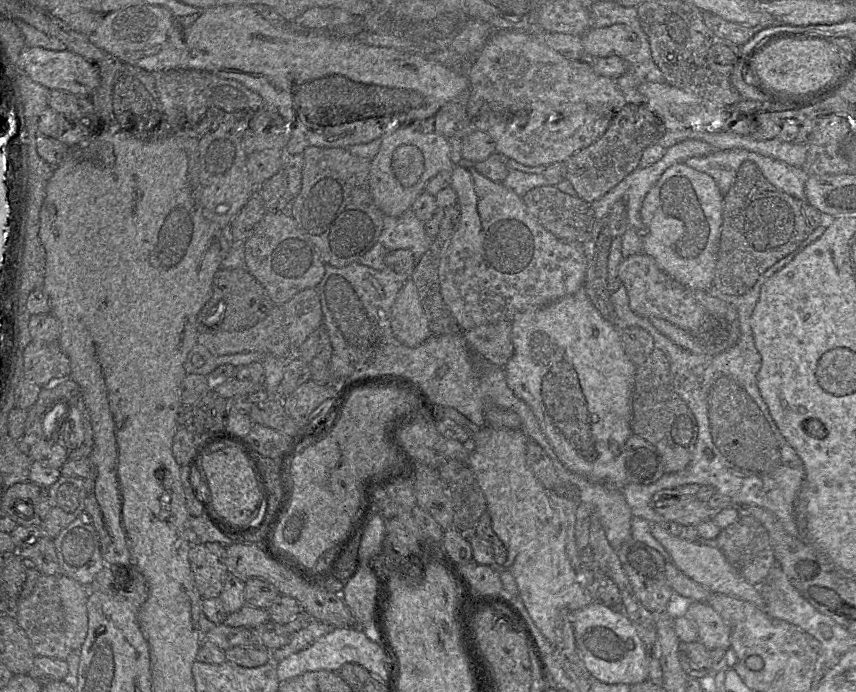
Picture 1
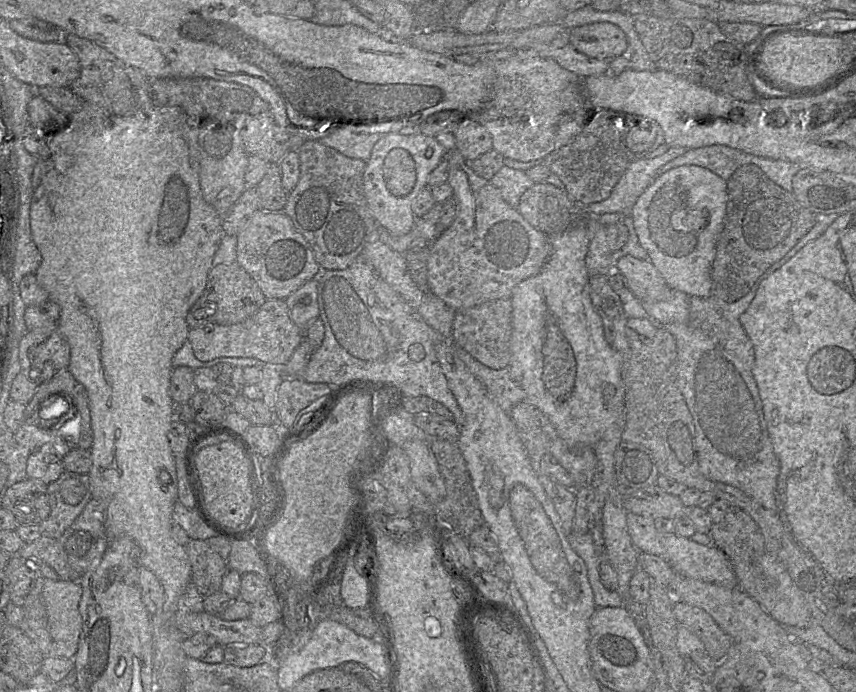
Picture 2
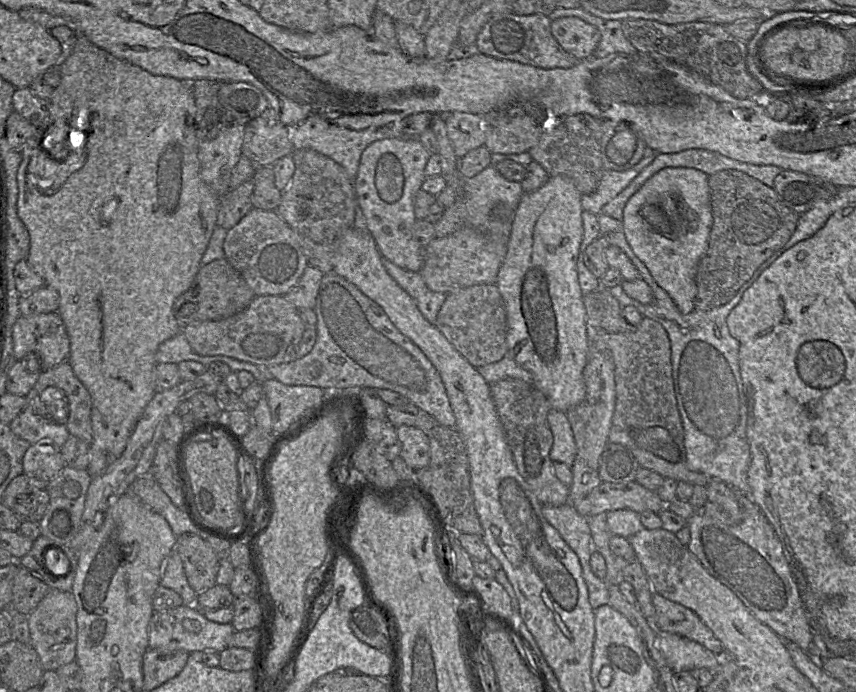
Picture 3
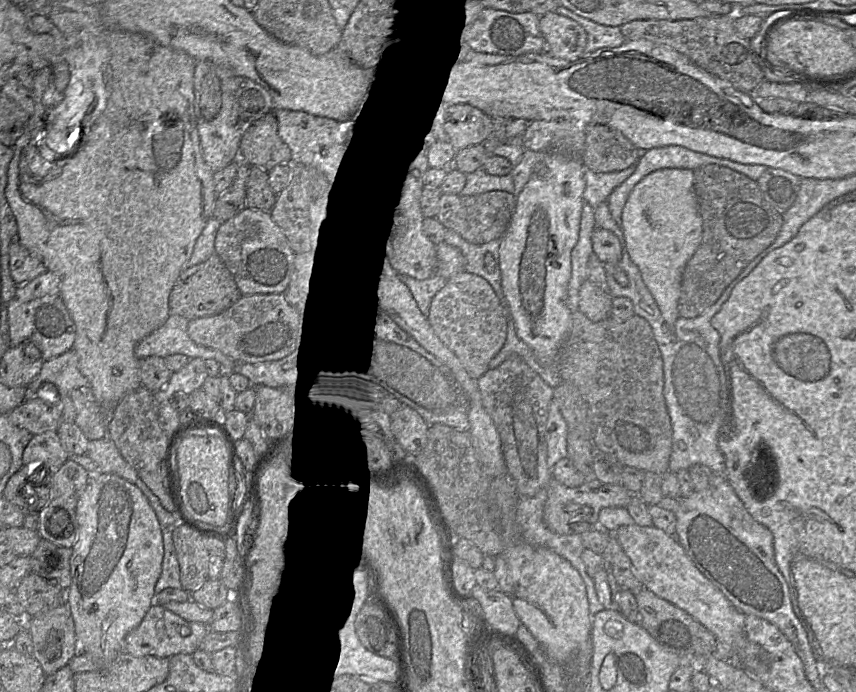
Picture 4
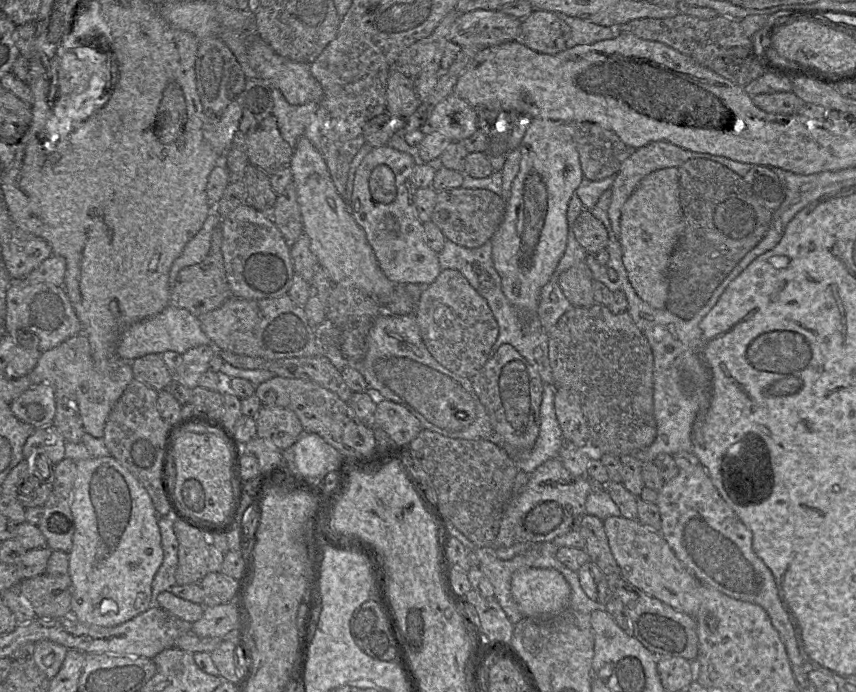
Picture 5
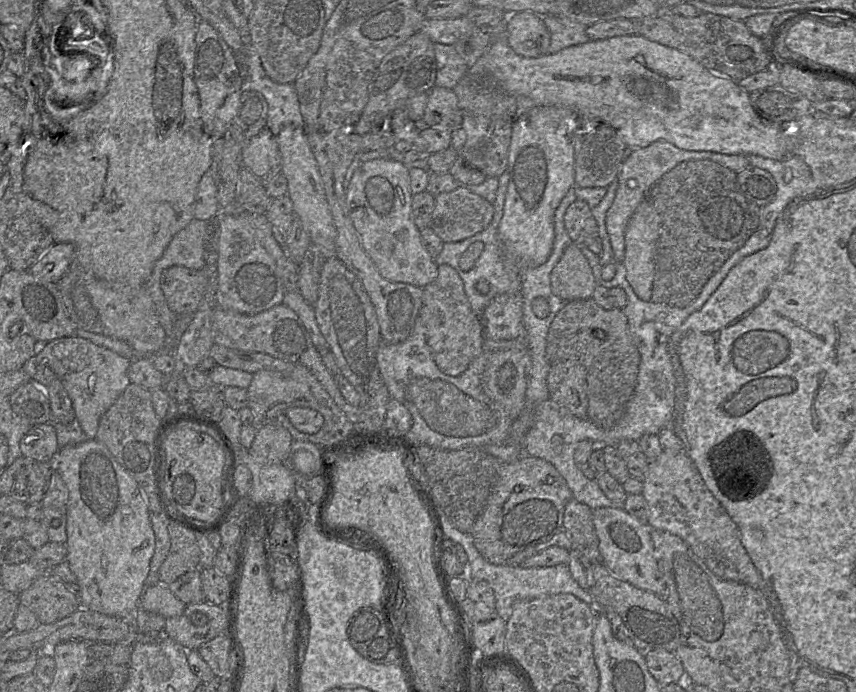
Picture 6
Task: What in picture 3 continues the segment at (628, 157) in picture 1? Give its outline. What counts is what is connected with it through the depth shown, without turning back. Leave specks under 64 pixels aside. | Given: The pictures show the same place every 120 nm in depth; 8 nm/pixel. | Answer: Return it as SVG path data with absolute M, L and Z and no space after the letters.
M545 112L539 142L528 153L550 176L569 177L582 195L591 194L597 190L605 170L598 143L601 121L588 114L555 116L552 112Z

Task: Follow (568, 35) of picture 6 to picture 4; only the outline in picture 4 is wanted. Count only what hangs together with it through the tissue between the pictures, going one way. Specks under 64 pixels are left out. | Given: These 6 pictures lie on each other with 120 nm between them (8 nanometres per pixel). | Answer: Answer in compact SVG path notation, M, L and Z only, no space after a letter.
M559 6L554 13L576 21L585 29L587 33L585 53L591 53L601 48L615 48L626 41L626 38L618 26L598 24L562 6Z

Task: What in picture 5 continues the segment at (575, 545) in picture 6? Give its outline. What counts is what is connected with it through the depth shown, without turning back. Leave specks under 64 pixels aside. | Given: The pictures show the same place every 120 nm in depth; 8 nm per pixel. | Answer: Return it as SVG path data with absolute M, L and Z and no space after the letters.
M586 513L576 520L573 529L577 529L584 537L586 541L584 551L589 555L592 563L605 575L620 575L619 566L611 553L601 519Z

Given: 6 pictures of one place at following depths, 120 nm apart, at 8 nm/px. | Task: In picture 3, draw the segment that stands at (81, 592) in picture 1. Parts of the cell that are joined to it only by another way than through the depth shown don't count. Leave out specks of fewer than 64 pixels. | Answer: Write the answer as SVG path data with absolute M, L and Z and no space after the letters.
M50 589L48 594L28 615L30 645L37 652L44 671L56 671L76 659L77 604L71 592Z

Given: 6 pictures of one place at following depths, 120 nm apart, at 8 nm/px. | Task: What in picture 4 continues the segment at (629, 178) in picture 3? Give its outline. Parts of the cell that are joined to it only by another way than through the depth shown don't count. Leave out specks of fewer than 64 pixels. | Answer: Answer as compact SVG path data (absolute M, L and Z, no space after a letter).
M637 163L628 169L607 173L597 173L585 169L584 202L590 204L595 210L601 203L607 201L611 193L634 173L636 167Z

